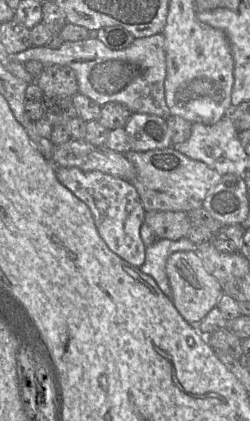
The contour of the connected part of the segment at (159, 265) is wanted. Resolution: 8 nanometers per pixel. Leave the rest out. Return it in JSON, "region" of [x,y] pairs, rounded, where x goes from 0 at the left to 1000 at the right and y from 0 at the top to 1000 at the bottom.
{"region":[[[736,563],[692,572],[676,568],[628,568],[584,587],[580,615],[556,639],[604,656],[644,691],[684,710],[688,691],[664,648],[672,610],[708,596],[788,596],[788,582]]]}

